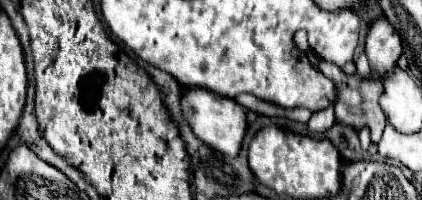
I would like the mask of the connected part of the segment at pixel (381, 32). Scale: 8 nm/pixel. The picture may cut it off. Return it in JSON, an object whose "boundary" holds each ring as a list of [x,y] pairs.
{"boundary":[[[379,17],[371,23],[365,53],[371,69],[381,77],[397,65],[397,59],[401,57],[401,37],[385,17]]]}

